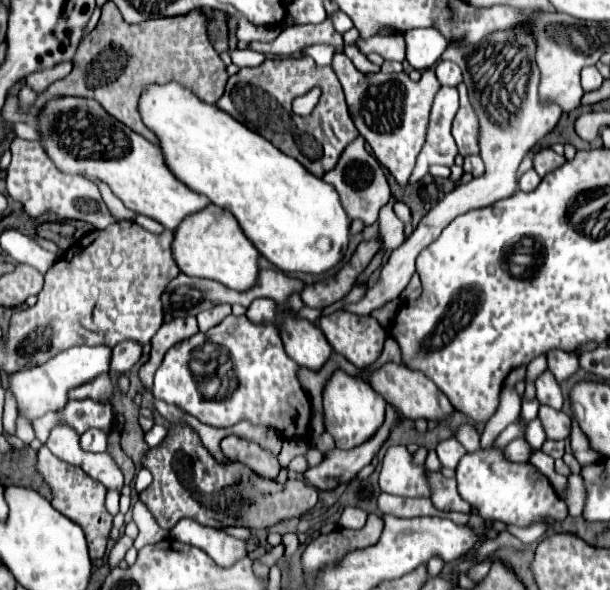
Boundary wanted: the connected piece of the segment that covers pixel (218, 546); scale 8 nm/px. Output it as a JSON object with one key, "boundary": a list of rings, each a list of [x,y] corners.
{"boundary":[[[190,518],[180,520],[174,530],[170,530],[170,534],[174,534],[174,538],[184,544],[204,550],[218,566],[230,566],[246,556],[248,542],[242,542],[224,530],[202,526]]]}

